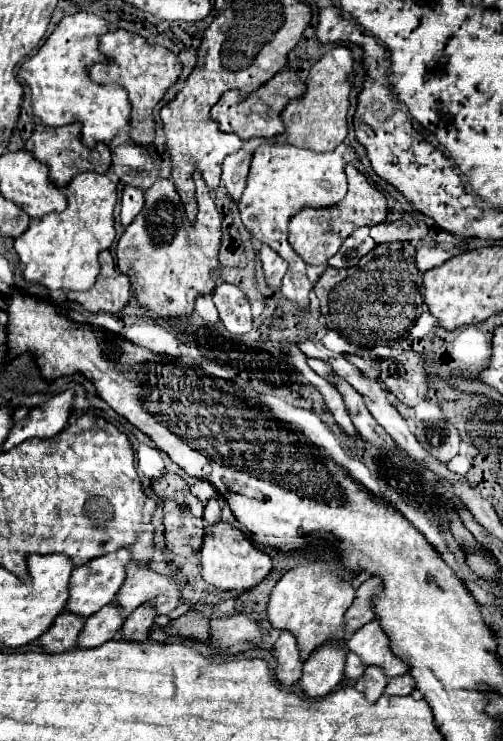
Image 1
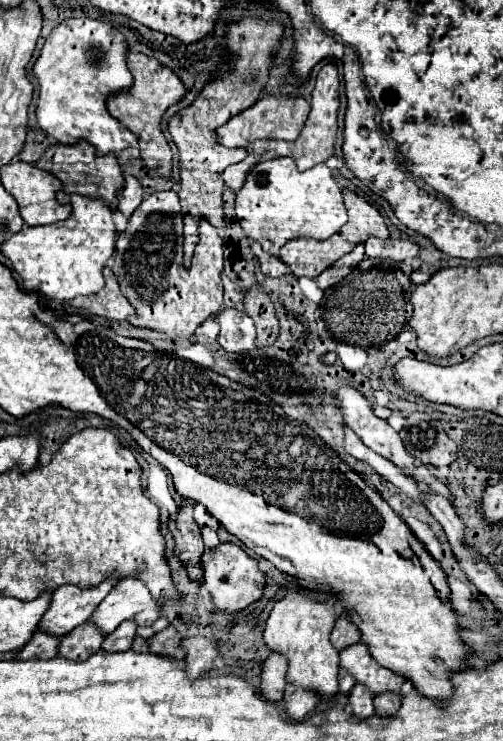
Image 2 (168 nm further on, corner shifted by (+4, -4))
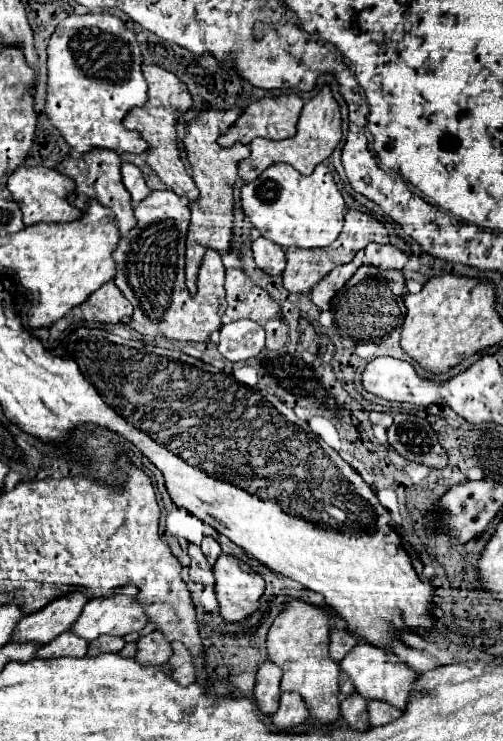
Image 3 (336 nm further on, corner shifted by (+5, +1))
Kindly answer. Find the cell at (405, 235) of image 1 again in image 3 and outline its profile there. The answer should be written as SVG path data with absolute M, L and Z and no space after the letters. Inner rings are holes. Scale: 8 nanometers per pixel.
M370 243L366 247L364 265L372 265L372 267L378 267L378 269L398 269L398 271L402 271L408 265L408 255L398 251L392 245Z

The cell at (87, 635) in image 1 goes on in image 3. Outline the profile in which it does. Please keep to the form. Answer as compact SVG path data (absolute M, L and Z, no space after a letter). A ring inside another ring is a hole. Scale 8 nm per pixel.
M72 631L58 635L54 641L42 645L38 649L38 659L52 659L52 657L84 657L88 643L76 637Z

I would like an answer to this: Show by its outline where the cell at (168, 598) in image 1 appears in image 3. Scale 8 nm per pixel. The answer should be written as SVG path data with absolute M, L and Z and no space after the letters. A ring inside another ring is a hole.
M114 595L106 599L90 599L72 631L86 641L94 641L100 635L124 637L140 631L146 625L146 615L134 595Z

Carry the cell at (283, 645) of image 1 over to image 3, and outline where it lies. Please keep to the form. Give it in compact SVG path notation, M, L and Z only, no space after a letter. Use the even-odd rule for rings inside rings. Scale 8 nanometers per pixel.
M272 661L262 663L256 673L254 699L256 699L262 715L274 715L278 711L280 677L282 677L282 669L278 665L274 665Z

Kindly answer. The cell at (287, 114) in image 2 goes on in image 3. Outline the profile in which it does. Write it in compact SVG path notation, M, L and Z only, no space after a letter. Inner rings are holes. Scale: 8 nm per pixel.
M294 93L282 95L282 97L278 97L278 99L270 99L270 97L260 99L260 101L256 101L256 103L250 105L250 111L246 109L246 111L240 115L240 119L236 121L236 125L230 127L230 131L228 131L226 135L220 137L220 145L222 145L222 147L232 147L234 143L250 145L250 141L256 139L256 137L274 139L274 141L294 137L294 133L296 133L296 121L298 121L298 115L300 115L302 105L304 105L304 101L302 101L298 95L294 95Z

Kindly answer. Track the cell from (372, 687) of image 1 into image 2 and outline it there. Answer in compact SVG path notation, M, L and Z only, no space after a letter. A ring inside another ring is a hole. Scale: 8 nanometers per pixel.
M355 684L355 688L349 694L349 704L351 704L353 714L357 718L369 718L369 716L375 714L375 710L373 710L373 694L371 694L371 690L367 686Z

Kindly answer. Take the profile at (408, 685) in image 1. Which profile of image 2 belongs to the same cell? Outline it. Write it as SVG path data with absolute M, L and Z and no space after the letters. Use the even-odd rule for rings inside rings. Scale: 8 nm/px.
M383 692L379 696L375 696L375 714L377 716L387 716L387 714L395 714L401 706L401 694L397 692Z

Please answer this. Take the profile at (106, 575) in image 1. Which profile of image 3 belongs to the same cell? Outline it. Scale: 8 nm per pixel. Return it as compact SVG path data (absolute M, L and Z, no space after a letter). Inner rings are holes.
M70 593L48 603L36 613L24 615L24 619L16 625L12 633L12 641L34 641L36 645L50 643L60 633L72 627L72 623L82 613L86 601L88 599L82 593Z

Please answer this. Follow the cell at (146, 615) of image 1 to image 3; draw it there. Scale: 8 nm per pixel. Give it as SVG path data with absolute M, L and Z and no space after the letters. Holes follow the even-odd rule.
M100 635L92 643L88 643L88 657L96 657L98 653L118 653L124 647L122 637L112 635Z

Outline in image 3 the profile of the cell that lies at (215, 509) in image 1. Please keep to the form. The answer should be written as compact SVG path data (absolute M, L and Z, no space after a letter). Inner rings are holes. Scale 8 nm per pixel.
M204 537L204 539L202 539L200 549L202 549L202 553L208 557L208 561L210 561L210 563L214 563L214 561L218 559L218 555L222 553L222 551L220 551L218 541L216 541L216 539L212 539L212 537Z

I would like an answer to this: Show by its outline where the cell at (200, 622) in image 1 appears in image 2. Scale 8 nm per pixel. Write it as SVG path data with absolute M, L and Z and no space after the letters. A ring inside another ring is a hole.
M167 626L165 630L157 632L153 638L149 638L149 648L153 654L171 656L177 660L185 660L185 650L181 646L181 634L175 630L175 626Z

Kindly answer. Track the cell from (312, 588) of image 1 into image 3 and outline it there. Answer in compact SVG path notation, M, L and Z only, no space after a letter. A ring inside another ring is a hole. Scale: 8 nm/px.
M292 601L276 617L266 639L268 659L282 669L280 689L298 693L304 699L310 717L320 721L322 725L334 723L340 717L340 701L338 701L340 667L328 655L328 643L330 643L328 633L330 633L330 619L322 607L314 607L304 601Z

